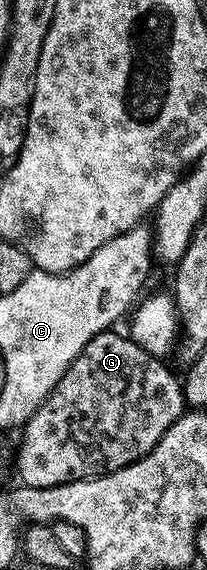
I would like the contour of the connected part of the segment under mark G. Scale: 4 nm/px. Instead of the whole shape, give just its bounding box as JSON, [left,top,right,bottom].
[16,331,186,489]

